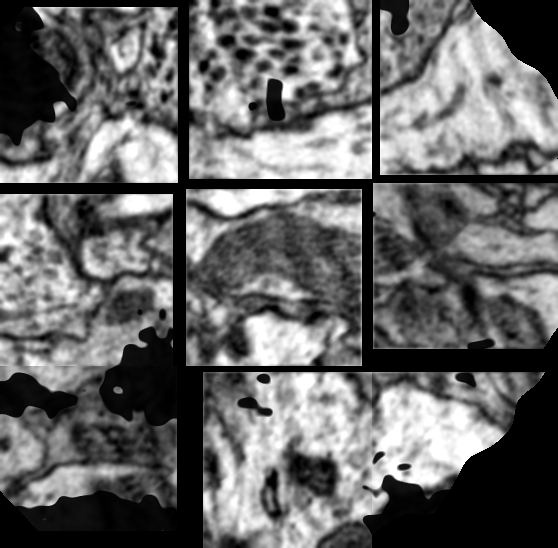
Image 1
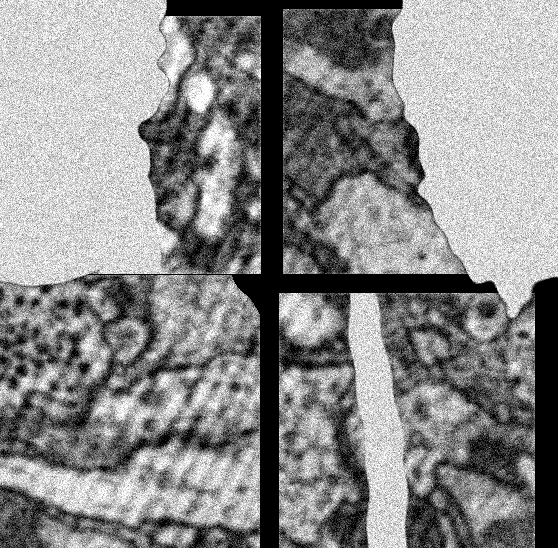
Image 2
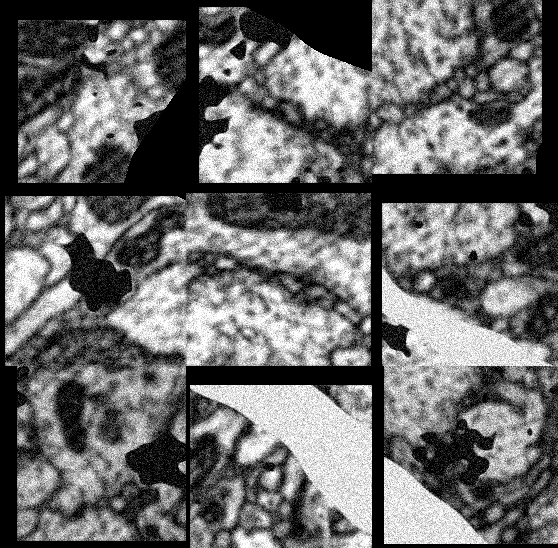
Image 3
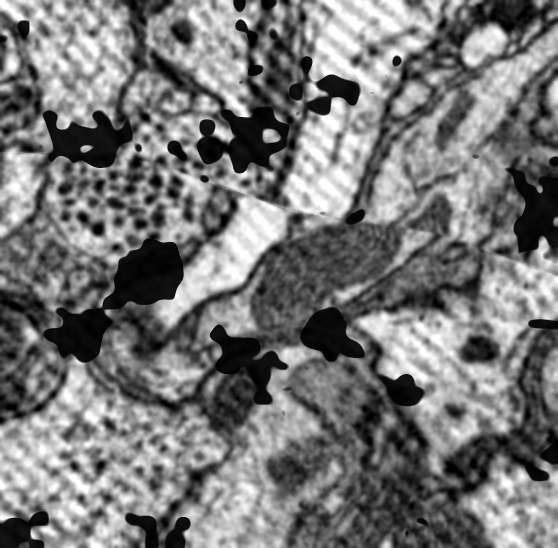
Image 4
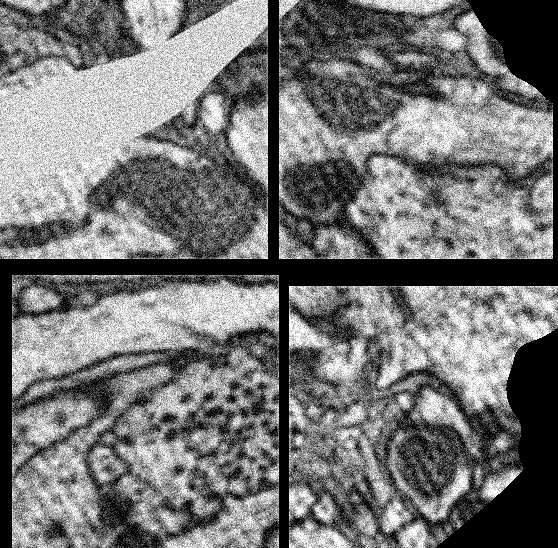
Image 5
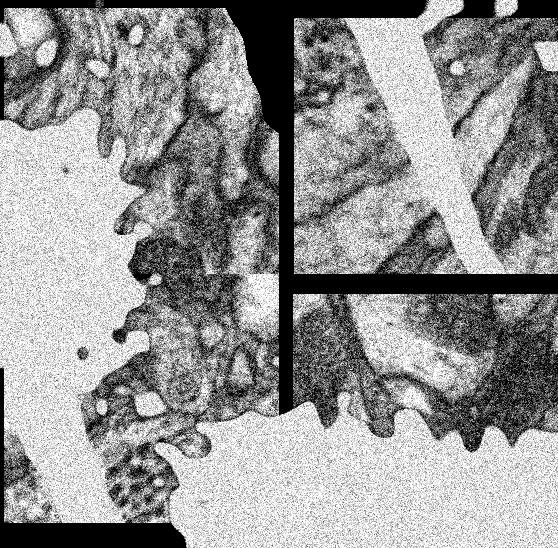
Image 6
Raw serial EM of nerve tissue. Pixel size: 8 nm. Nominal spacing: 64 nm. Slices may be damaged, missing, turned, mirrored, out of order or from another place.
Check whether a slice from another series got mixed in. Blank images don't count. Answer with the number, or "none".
3

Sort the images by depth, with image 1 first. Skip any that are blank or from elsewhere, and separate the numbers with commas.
1, 4, 5, 2, 6

